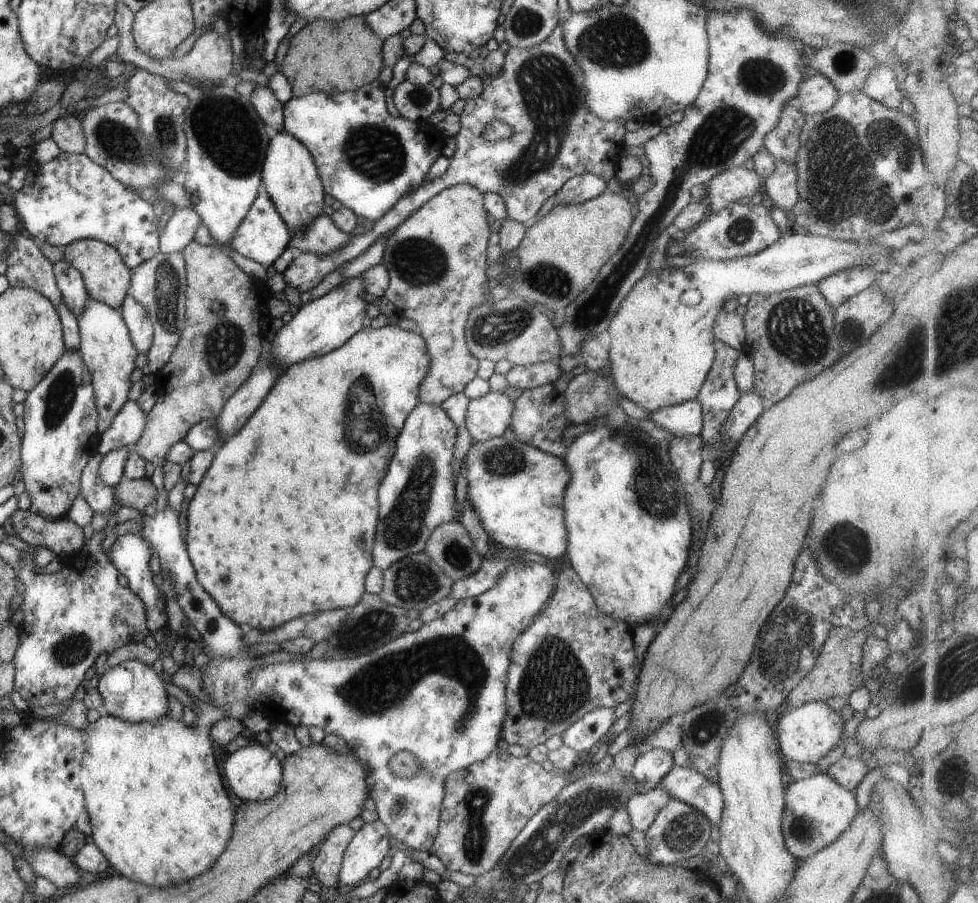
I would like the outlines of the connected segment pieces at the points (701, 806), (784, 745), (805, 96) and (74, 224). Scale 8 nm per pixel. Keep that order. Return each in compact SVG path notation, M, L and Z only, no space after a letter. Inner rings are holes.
M673 765L656 788L663 788L669 798L681 800L703 812L711 827L720 821L723 798L719 786L697 771Z
M809 701L794 709L782 709L777 719L777 744L782 759L815 764L819 758L839 744L845 721L825 701Z
M809 73L799 84L797 96L799 99L799 111L805 116L827 112L835 100L841 96L839 90L827 80L823 74Z
M61 151L56 158L41 164L40 166L33 166L31 173L27 176L27 179L23 183L20 190L14 191L8 198L11 206L15 210L16 218L18 219L21 227L21 231L24 231L29 237L32 237L39 244L45 242L45 244L51 244L51 246L67 246L70 242L79 239L98 239L112 246L121 257L125 266L130 270L137 268L141 262L155 256L158 253L158 235L157 235L157 221L158 217L153 214L153 207L147 200L143 200L137 192L133 192L131 188L123 186L121 182L117 182L105 168L97 166L94 162L91 162L87 156L80 154L71 154Z

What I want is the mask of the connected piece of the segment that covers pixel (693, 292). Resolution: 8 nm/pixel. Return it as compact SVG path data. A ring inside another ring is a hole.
M787 231L781 234L771 246L767 246L765 250L757 254L726 261L696 259L687 266L668 266L661 270L651 270L633 284L633 288L621 300L615 316L611 318L606 328L610 336L608 359L613 387L619 396L635 402L636 406L641 406L649 413L686 400L693 400L713 362L715 316L719 308L722 308L732 295L770 295L804 284L816 285L819 280L831 274L837 274L841 270L849 270L855 266L876 266L877 274L883 274L889 264L889 254L891 249L879 244L837 240L809 233L792 234Z

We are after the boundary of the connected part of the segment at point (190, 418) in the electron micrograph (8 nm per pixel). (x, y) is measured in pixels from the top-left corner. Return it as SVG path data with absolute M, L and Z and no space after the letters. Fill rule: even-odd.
M191 240L180 252L186 268L184 326L175 350L172 350L162 368L153 373L157 399L147 413L141 436L132 445L132 449L153 466L164 463L167 450L181 442L193 424L219 416L223 405L247 380L253 366L257 364L257 358L263 350L264 332L271 317L267 310L271 294L267 291L265 281L243 273L231 257L222 253L217 246L203 246Z

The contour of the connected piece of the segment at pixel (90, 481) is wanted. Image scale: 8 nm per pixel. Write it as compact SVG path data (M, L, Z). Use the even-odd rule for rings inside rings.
M96 452L87 460L87 464L80 474L78 493L83 496L93 512L107 514L107 512L113 512L117 508L117 504L113 500L113 486L101 484L101 480L97 478L97 468L99 468L102 458L103 455Z

